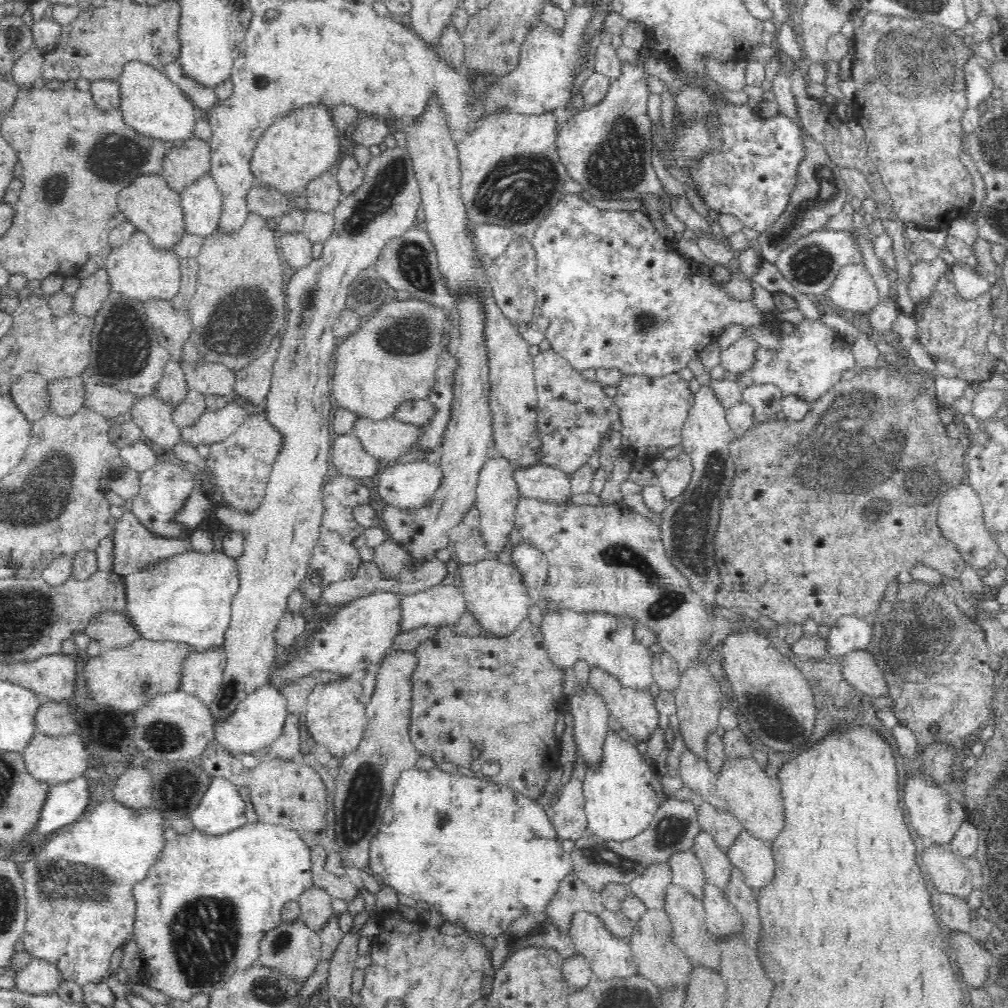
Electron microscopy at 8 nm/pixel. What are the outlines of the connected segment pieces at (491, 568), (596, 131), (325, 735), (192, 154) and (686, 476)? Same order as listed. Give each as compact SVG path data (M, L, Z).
M492 556L470 564L460 562L457 568L467 608L483 626L483 631L508 634L515 630L527 616L528 606L532 602L522 572L513 565L502 563Z
M621 62L620 74L610 78L608 90L599 103L592 107L586 106L572 117L572 122L564 121L560 134L557 134L558 154L566 165L568 175L591 197L608 202L609 199L631 199L641 193L659 194L662 184L652 167L651 121L646 115L647 87L645 84L646 70L629 62Z
M341 679L314 686L307 697L304 710L308 733L315 740L319 749L328 750L334 757L341 759L354 752L365 732L367 722L365 708L368 699L363 694L361 681Z
M193 136L170 149L161 174L174 191L182 193L191 183L209 174L210 167L209 142Z
M685 451L668 462L656 479L666 502L678 498L689 487L693 470L692 458Z

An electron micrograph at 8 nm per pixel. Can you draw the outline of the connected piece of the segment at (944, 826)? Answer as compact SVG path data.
M916 776L909 777L906 781L903 801L906 804L905 809L908 810L908 818L910 818L912 828L920 838L924 839L925 845L948 844L958 830L958 826L962 824L962 821L967 820L965 806L958 805L954 799L931 786L931 783Z

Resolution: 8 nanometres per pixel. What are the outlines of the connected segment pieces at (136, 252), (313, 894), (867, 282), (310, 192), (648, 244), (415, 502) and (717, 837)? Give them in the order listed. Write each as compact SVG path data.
M141 231L133 234L124 246L109 250L105 254L103 265L107 268L111 290L138 300L141 303L148 298L170 300L180 290L180 262L172 250L162 250L152 245L151 239Z
M312 883L312 886L308 886L296 898L301 909L300 918L312 930L318 931L333 916L331 907L332 900L333 897L326 890Z
M864 263L843 266L823 298L857 316L871 313L880 302L875 280Z
M327 171L310 181L303 193L306 198L304 204L310 210L331 213L339 206L342 191L339 190L336 175Z
M565 193L561 200L550 210L550 213L547 215L547 218L544 218L543 222L538 225L538 228L535 228L534 234L531 235L532 239L532 247L535 251L535 256L538 256L538 288L536 288L536 304L540 307L540 310L542 311L542 317L544 317L546 320L548 320L548 323L550 323L550 326L546 328L545 332L545 339L543 342L543 346L546 348L552 349L554 352L558 353L560 357L564 358L566 361L566 364L568 364L569 368L572 368L576 370L576 372L581 373L582 370L598 370L598 368L616 368L618 372L621 372L622 375L644 375L645 377L650 378L656 378L661 377L664 375L668 375L672 372L678 372L678 370L682 370L682 368L686 368L688 366L688 362L692 360L692 358L696 358L708 344L712 341L716 341L720 334L728 328L728 326L742 326L744 330L754 330L758 327L762 327L765 320L767 318L765 317L765 314L760 312L756 305L752 303L751 299L746 298L736 298L733 295L730 295L722 286L720 285L714 285L709 280L709 276L706 274L706 272L698 265L694 264L690 260L686 260L683 257L681 257L675 250L675 247L672 245L671 241L665 241L661 236L659 235L659 232L656 231L654 228L654 225L649 221L649 218L641 213L641 212L632 212L628 210L600 210L597 206L594 206L594 204L590 204L590 202L586 202L584 198L581 198L581 194L570 194Z
M428 460L385 467L378 477L378 492L386 504L419 509L433 498L443 480L441 464Z
M695 801L696 821L699 827L712 835L712 839L723 851L732 844L736 834L743 829L742 823L732 814L732 811L720 812L716 806L703 801Z

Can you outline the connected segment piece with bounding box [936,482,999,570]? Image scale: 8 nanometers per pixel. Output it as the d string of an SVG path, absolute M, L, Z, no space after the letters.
M964 482L958 486L951 487L941 498L936 514L936 526L940 531L940 536L954 544L956 552L962 556L962 560L965 560L967 566L978 570L995 561L999 552L996 542L992 540L988 529L984 526L984 521L981 520L980 499Z

